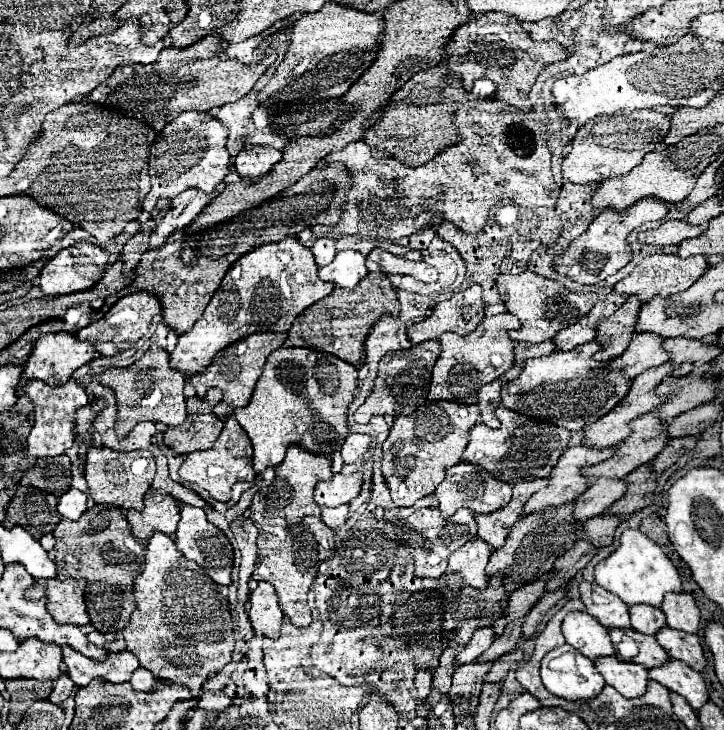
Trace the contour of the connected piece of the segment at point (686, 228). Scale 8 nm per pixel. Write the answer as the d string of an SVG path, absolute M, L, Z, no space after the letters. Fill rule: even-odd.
M664 221L660 227L656 229L648 229L638 233L638 241L644 245L656 245L656 247L664 247L664 245L676 245L684 239L692 239L698 237L704 231L704 225L694 227L686 221Z

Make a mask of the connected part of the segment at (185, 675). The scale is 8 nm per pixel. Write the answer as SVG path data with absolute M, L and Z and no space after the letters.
M156 533L148 539L144 571L134 581L134 601L136 609L122 635L126 641L126 649L134 653L140 665L150 669L156 679L182 683L192 693L196 693L212 673L220 671L230 661L230 653L234 651L234 619L228 605L228 587L214 583L200 565L182 557L182 553L174 547L172 537Z

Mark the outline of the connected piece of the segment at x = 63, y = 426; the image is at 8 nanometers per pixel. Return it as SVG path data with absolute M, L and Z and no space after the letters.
M70 377L66 385L50 387L44 381L26 381L18 387L18 395L24 393L32 399L36 411L36 423L28 435L28 457L48 457L48 455L62 455L74 443L74 411L88 403L86 391Z

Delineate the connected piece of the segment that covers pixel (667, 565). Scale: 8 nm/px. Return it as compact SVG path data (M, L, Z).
M624 529L618 547L594 567L594 581L610 593L618 595L628 605L648 603L660 607L668 591L682 591L680 575L674 563L660 549L660 545L650 541L640 529Z

